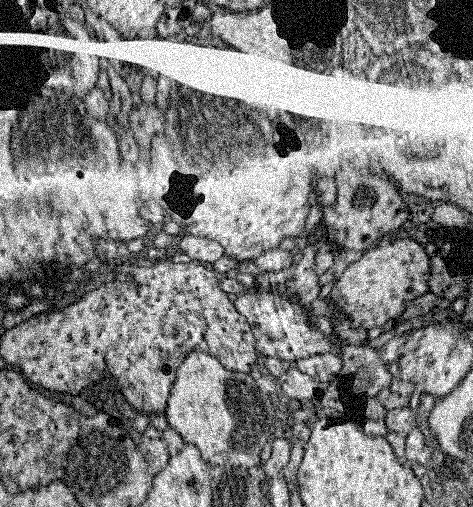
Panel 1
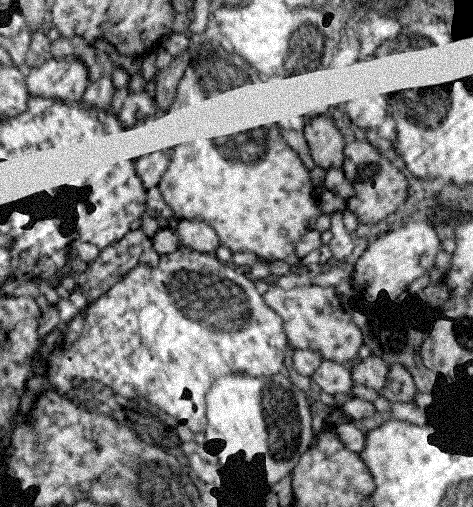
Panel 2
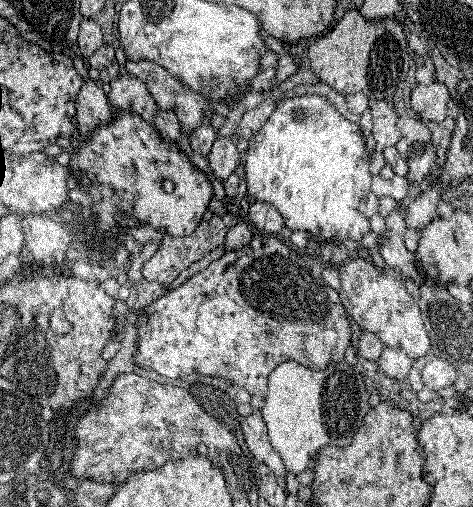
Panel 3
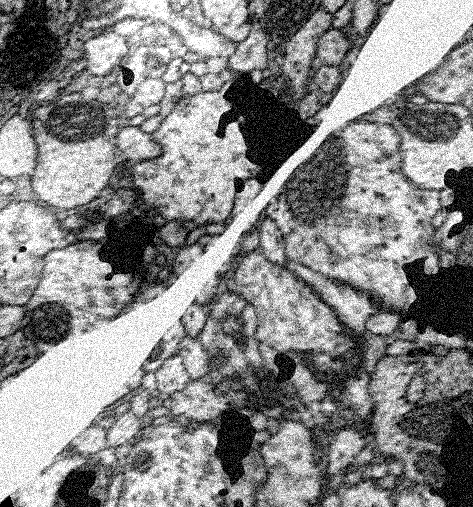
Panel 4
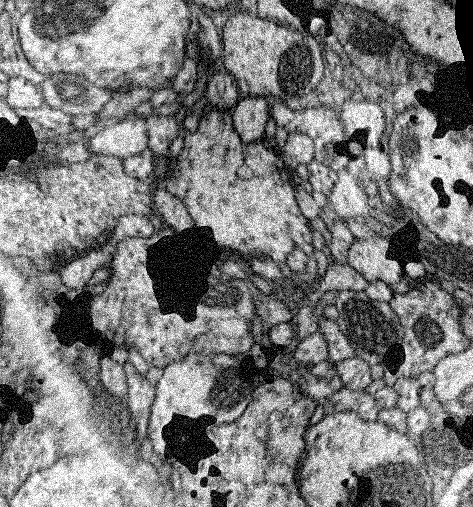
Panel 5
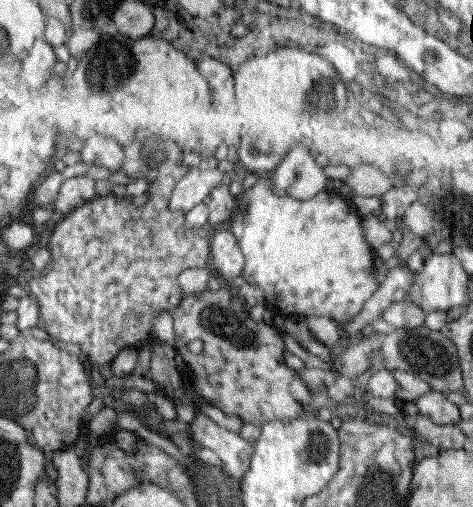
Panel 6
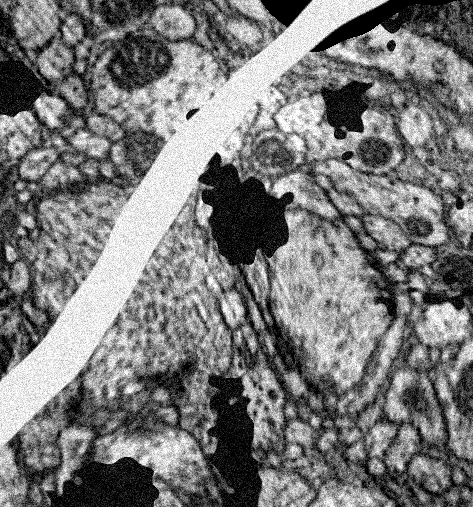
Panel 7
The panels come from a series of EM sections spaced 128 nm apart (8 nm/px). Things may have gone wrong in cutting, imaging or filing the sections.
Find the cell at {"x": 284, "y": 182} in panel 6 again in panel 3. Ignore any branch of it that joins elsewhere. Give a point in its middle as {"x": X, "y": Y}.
{"x": 358, "y": 103}

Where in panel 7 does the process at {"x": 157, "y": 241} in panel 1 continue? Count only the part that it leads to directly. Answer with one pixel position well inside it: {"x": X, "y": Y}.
{"x": 234, "y": 308}

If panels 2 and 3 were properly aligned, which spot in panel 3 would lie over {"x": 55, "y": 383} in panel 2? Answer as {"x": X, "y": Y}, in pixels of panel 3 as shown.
{"x": 113, "y": 367}

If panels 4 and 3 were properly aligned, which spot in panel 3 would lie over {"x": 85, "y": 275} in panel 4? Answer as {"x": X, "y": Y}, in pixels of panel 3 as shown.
{"x": 210, "y": 45}

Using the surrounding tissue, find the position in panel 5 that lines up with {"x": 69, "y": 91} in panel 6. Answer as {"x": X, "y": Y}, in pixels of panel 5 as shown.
{"x": 17, "y": 40}

